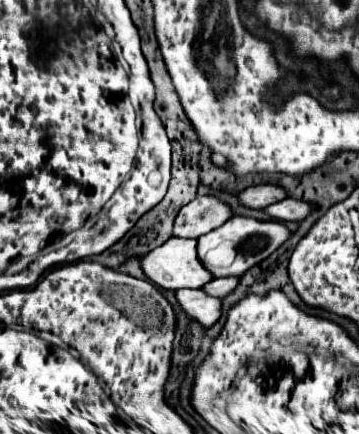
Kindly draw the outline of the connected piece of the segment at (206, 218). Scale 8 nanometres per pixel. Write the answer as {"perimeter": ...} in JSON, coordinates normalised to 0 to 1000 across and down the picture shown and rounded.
{"perimeter":[[[593,449],[543,454],[493,495],[482,537],[487,546],[560,546],[616,523],[643,500],[649,500],[649,486],[627,463]]]}

